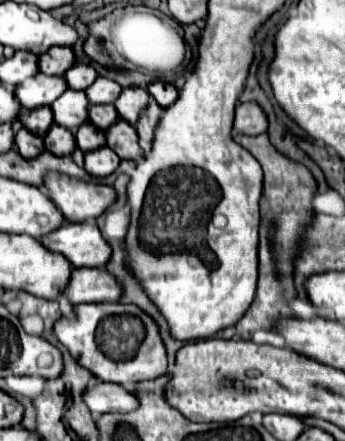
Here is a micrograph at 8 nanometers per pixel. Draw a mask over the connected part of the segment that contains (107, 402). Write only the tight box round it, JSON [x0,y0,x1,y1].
[82,383,138,419]

